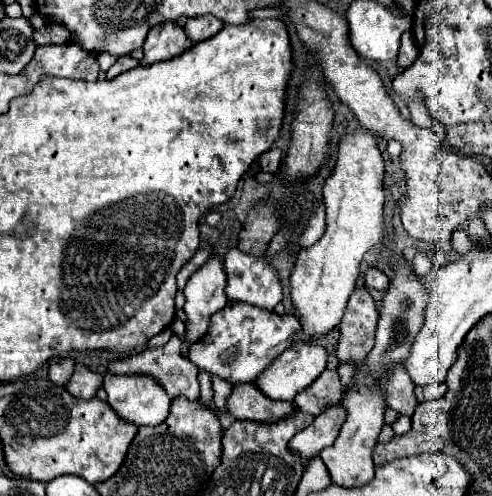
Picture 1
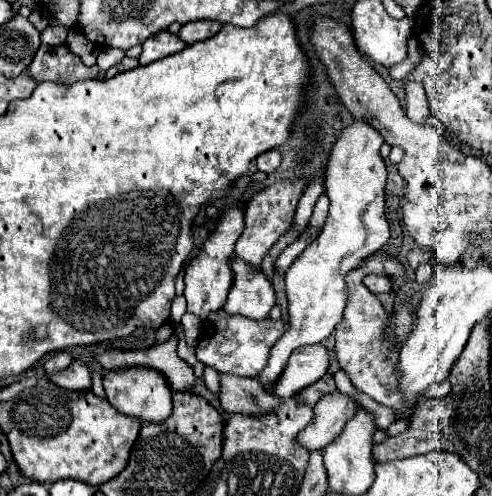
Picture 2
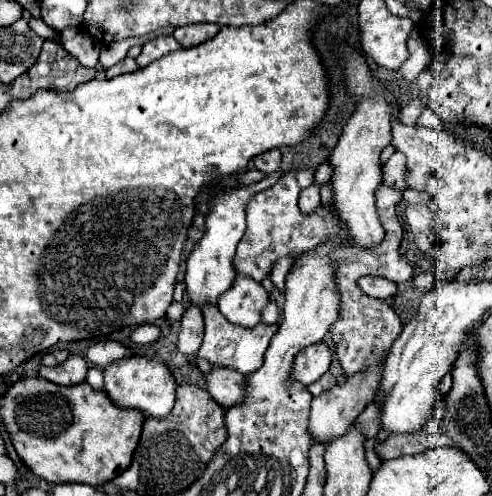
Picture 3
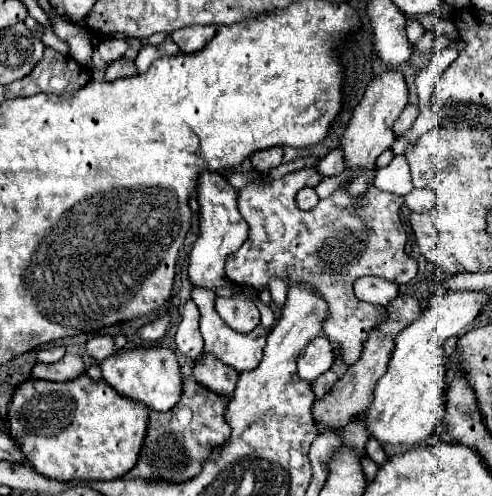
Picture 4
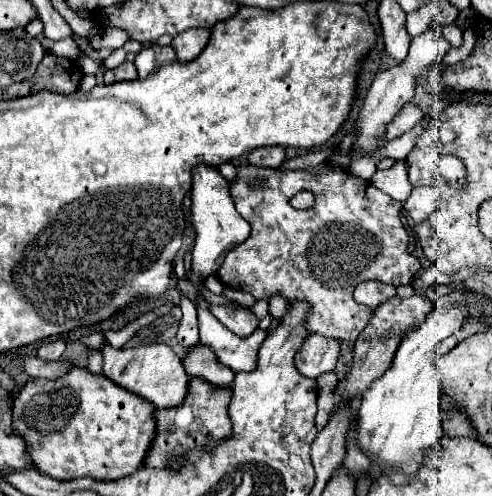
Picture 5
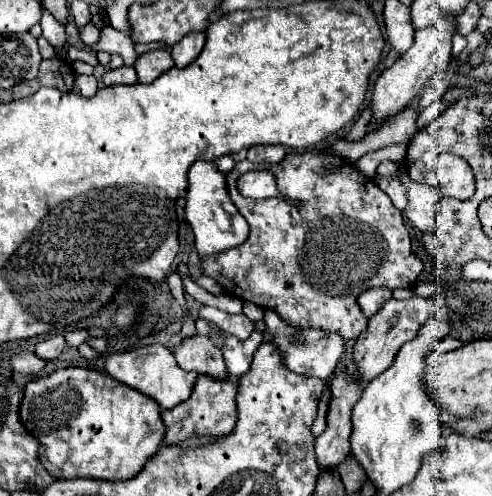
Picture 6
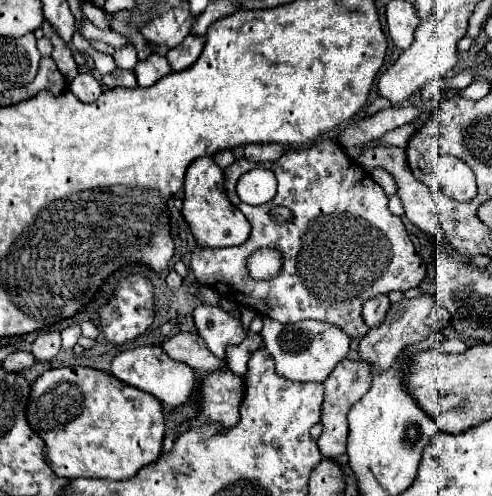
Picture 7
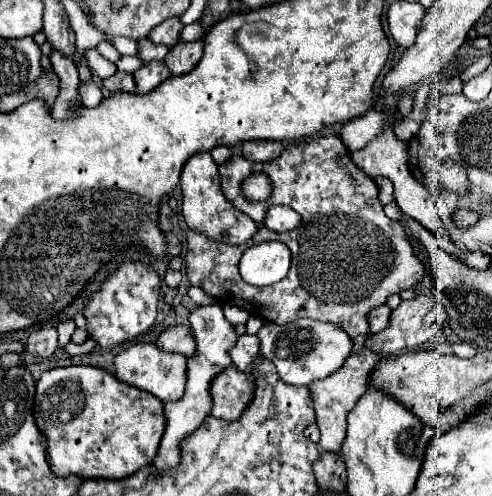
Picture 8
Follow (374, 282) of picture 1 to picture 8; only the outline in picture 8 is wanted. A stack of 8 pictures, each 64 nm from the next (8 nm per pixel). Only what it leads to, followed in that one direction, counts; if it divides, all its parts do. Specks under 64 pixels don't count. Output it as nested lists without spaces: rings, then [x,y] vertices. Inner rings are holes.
[[[382,304],[382,306],[376,306],[372,308],[372,312],[368,314],[368,324],[370,324],[370,332],[380,332],[388,326],[390,322],[390,308],[388,304]]]

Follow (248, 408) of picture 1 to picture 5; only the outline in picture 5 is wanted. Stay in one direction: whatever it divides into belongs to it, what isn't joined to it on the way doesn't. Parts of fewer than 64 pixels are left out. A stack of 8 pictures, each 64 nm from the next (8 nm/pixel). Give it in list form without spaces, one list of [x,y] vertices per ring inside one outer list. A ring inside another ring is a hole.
[[[200,344],[192,348],[184,360],[184,368],[188,376],[198,376],[218,388],[232,388],[234,372],[228,366],[220,364],[216,354],[208,346]]]

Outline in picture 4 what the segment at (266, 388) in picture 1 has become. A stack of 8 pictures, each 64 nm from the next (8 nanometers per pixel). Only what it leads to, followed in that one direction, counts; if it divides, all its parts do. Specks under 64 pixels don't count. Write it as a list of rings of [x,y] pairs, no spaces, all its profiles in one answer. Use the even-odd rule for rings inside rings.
[[[320,336],[312,340],[298,356],[298,376],[302,380],[314,382],[320,374],[330,370],[332,362],[334,362],[334,352],[330,348],[330,342],[326,336]]]

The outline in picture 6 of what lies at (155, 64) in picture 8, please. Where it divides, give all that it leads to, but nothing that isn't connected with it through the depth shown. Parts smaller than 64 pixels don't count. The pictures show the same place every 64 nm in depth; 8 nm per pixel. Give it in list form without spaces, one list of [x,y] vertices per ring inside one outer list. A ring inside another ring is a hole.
[[[164,48],[144,52],[134,62],[134,68],[138,72],[138,80],[140,82],[152,82],[152,80],[156,80],[162,72],[170,70],[172,66],[174,66],[174,60],[172,60],[170,52],[164,50]]]

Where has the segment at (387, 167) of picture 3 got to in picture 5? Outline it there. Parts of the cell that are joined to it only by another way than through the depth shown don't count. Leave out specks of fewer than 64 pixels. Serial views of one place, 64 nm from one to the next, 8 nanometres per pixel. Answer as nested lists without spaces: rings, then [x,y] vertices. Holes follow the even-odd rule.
[[[396,160],[388,170],[376,170],[376,174],[372,176],[372,184],[398,202],[406,202],[414,188],[408,180],[408,166],[404,160]]]

